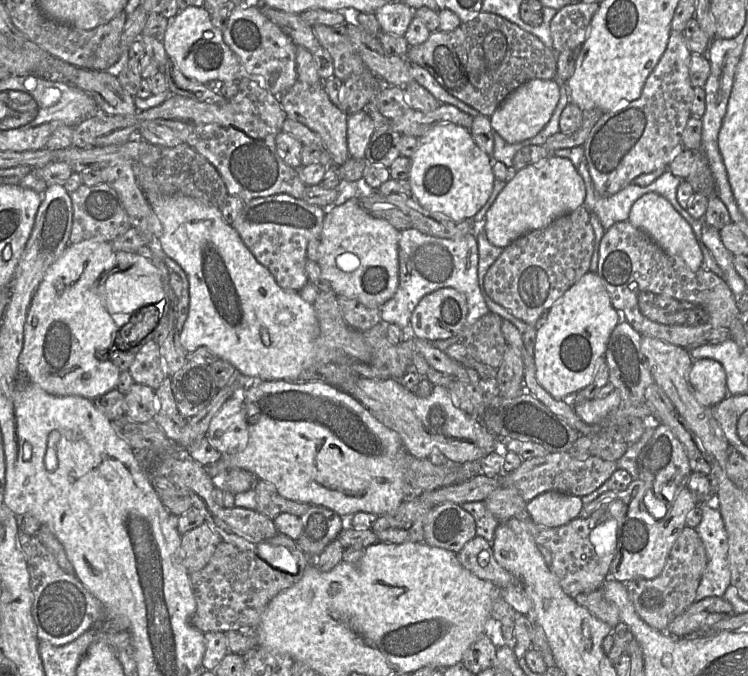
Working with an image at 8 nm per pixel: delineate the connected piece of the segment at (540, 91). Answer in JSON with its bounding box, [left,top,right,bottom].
[489,79,560,143]

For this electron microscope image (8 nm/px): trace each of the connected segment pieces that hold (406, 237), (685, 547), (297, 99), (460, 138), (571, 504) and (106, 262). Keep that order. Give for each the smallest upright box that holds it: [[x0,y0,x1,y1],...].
[[380,228,490,351],[625,526,707,632],[279,80,350,166],[409,124,494,221],[525,491,583,528],[18,240,166,400]]

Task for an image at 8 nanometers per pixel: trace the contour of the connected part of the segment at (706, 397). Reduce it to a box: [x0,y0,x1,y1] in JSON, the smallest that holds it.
[689,359,728,407]

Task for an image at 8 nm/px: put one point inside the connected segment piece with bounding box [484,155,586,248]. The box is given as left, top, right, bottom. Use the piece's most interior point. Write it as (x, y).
(537, 195)

